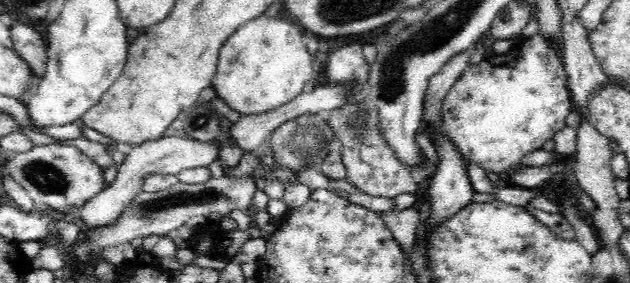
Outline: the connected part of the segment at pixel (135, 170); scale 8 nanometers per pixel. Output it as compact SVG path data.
M162 136L160 139L150 140L138 147L126 150L125 160L119 165L115 180L99 194L94 195L79 209L79 214L90 230L117 222L116 218L127 205L142 191L142 183L150 175L178 175L184 170L208 167L214 160L219 160L219 147L215 141L198 141L185 136Z

